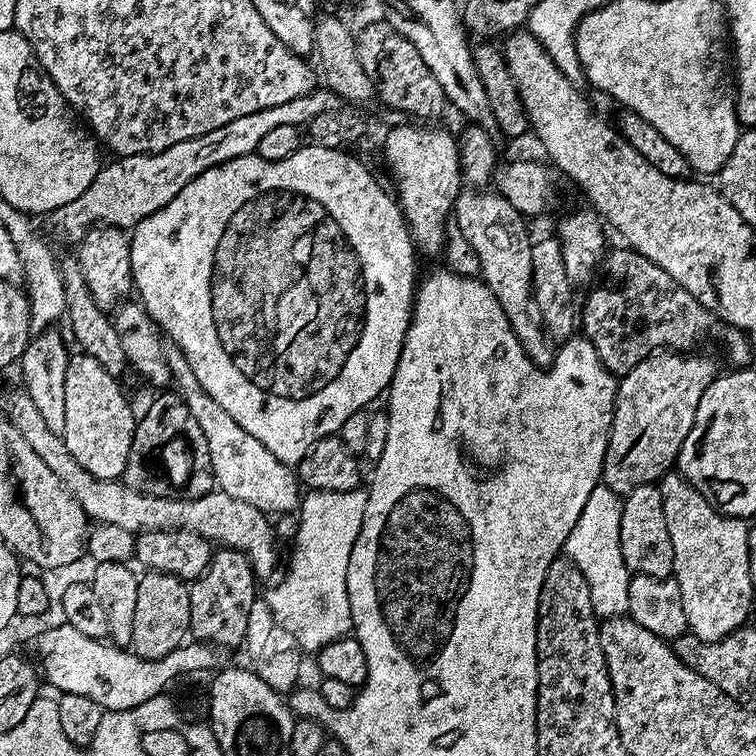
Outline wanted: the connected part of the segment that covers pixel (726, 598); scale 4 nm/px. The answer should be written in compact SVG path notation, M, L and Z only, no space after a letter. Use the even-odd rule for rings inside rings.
M679 471L667 472L658 481L662 494L662 506L666 510L666 530L670 530L670 546L674 546L674 579L682 590L682 607L686 609L688 632L699 640L714 642L725 640L736 628L745 627L748 611L752 608L754 589L750 586L750 562L748 561L749 525L732 516L723 516Z

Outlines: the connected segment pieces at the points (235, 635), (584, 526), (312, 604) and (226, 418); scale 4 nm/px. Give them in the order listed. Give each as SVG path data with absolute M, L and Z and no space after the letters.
M226 547L213 551L208 569L199 579L191 581L189 587L191 635L197 641L220 650L236 647L239 649L247 638L250 608L258 599L256 583L258 577L244 553L236 548Z
M603 482L590 490L590 498L586 498L586 506L582 506L582 514L578 514L578 522L574 522L574 530L570 530L568 541L563 546L567 559L586 580L590 588L590 602L597 617L622 616L628 611L628 591L632 576L626 562L622 558L620 545L620 505L621 497L610 490Z
M363 487L345 492L309 491L298 508L300 529L296 532L296 553L281 584L266 594L266 601L277 621L288 623L287 631L295 635L301 649L319 650L324 644L353 631L352 611L348 601L346 570L350 550L366 514L367 491Z
M196 408L192 411L192 417L198 426L202 426L202 432L208 439L208 453L219 491L230 494L230 498L242 498L242 502L250 502L250 506L259 508L265 514L297 511L302 498L294 498L298 476L289 465L282 463L270 449L262 446L254 434L242 430L242 426L238 426L238 422L234 422L226 410L210 408L202 411Z

